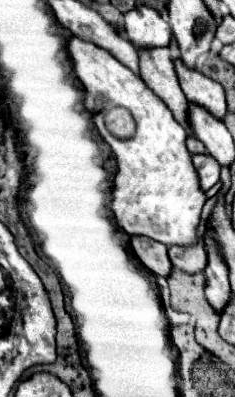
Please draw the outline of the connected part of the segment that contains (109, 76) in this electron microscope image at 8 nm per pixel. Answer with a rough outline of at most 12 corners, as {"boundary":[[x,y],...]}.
{"boundary":[[72,38],[86,90],[130,110],[120,140],[112,210],[128,234],[198,244],[208,198],[188,134],[108,50]]}

